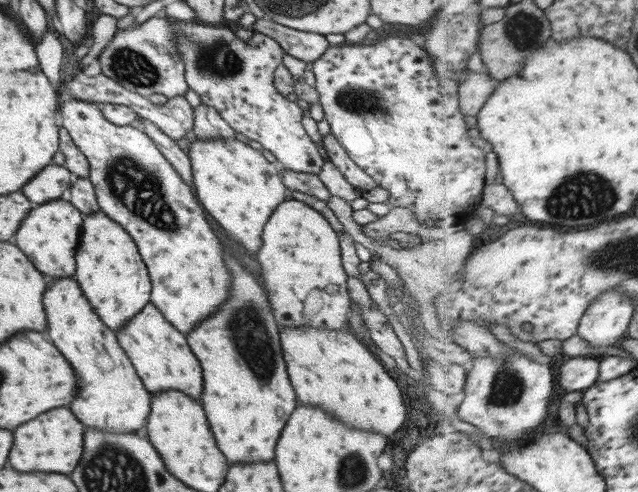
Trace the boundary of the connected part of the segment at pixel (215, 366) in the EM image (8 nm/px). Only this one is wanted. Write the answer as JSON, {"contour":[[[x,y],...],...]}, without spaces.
{"contour":[[[223,250],[223,265],[231,273],[231,296],[227,298],[225,306],[221,306],[219,314],[211,314],[203,324],[195,324],[187,334],[186,343],[199,360],[203,368],[203,392],[199,402],[202,406],[205,418],[217,448],[225,456],[225,460],[231,464],[251,464],[251,462],[269,462],[274,460],[274,448],[277,438],[283,429],[289,414],[295,408],[295,394],[291,390],[291,384],[285,374],[285,364],[279,350],[279,336],[277,328],[271,322],[271,314],[267,312],[269,306],[263,300],[263,286],[255,281],[250,272],[243,270],[241,264],[235,258]]]}

